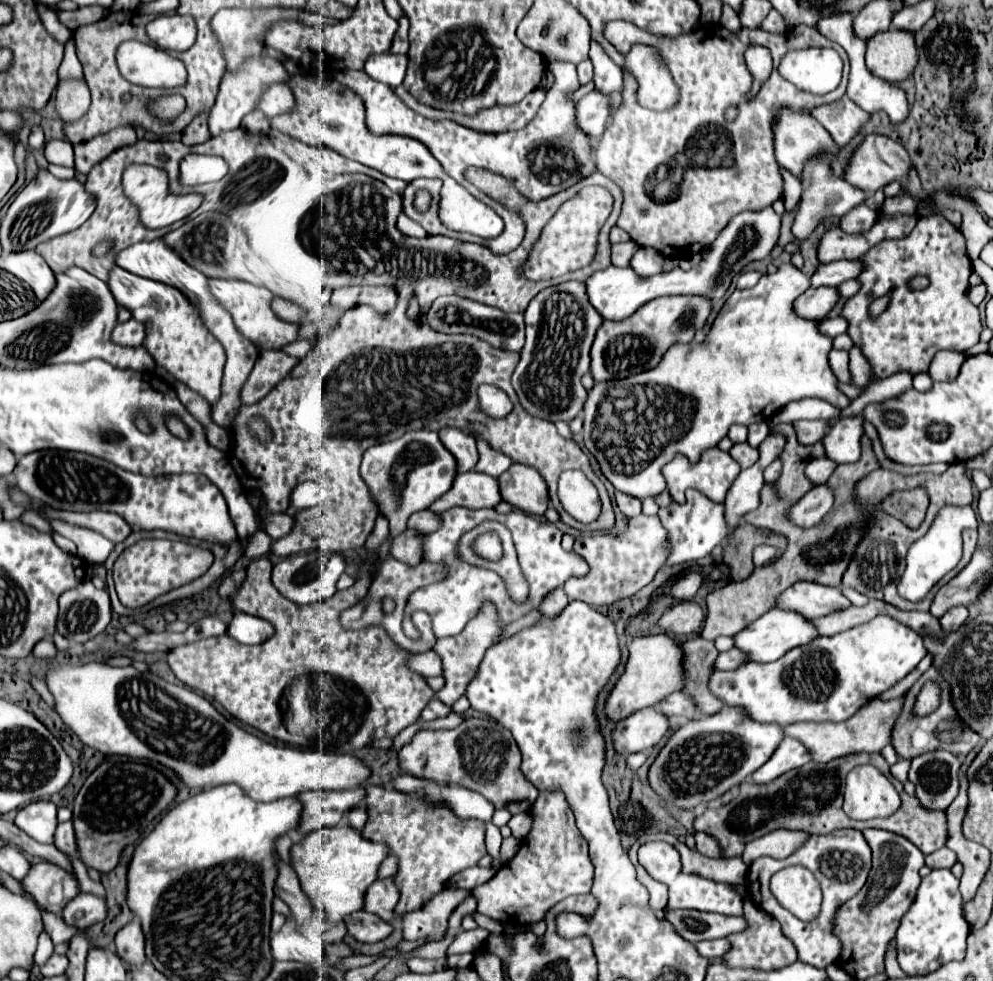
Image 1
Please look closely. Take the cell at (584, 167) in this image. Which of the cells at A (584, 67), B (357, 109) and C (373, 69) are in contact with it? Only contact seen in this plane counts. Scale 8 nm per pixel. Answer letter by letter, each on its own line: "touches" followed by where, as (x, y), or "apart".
A: touches (577, 75)
B: touches (393, 133)
C: touches (375, 80)

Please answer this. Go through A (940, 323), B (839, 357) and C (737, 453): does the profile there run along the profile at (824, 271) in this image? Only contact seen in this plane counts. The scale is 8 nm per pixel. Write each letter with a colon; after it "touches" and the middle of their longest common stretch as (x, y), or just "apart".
A: touches (862, 269)
B: apart
C: apart

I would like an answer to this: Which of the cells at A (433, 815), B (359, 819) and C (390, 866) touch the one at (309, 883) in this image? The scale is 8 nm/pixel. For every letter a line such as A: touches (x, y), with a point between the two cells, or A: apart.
A: touches (376, 841)
B: touches (352, 827)
C: touches (380, 865)

